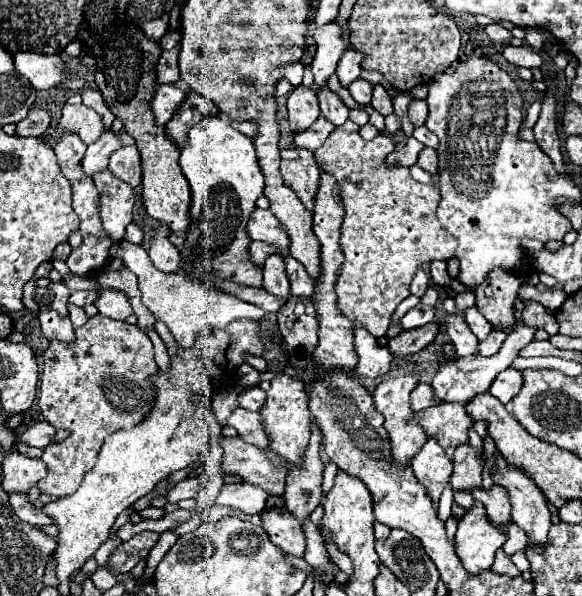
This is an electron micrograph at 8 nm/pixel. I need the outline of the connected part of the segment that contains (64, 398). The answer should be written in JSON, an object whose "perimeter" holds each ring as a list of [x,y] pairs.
{"perimeter":[[[97,313],[95,317],[89,317],[83,327],[75,329],[75,337],[77,341],[73,345],[51,341],[49,349],[43,355],[43,373],[39,387],[41,413],[53,427],[69,431],[69,437],[65,441],[49,445],[41,457],[47,465],[47,475],[37,483],[37,487],[41,489],[41,493],[53,497],[71,495],[79,487],[83,473],[87,473],[87,469],[95,465],[95,455],[101,449],[103,439],[119,429],[133,429],[135,425],[139,425],[147,417],[147,413],[151,413],[151,407],[157,397],[157,389],[151,381],[159,375],[153,345],[137,325],[109,319]]]}

